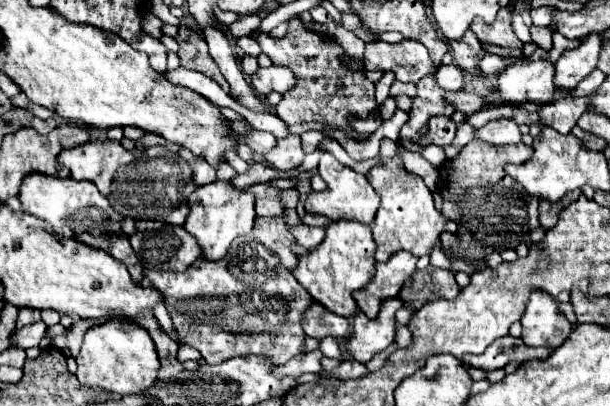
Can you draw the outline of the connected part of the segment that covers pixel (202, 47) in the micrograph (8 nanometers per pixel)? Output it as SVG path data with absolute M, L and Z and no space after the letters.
M179 27L179 33L177 33L175 39L179 43L179 53L177 55L179 55L183 67L205 73L207 77L215 79L225 91L229 91L229 85L227 85L225 77L221 75L221 71L217 69L217 65L213 63L209 51L207 51L207 43L205 43L205 39L199 31Z

